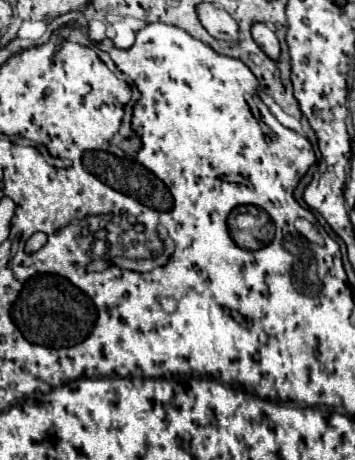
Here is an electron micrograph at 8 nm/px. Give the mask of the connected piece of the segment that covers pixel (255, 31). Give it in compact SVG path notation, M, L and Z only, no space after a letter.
M254 24L252 26L252 36L256 40L256 44L264 50L264 54L270 58L270 60L278 60L280 58L280 44L278 44L278 38L276 34L264 26L264 24Z

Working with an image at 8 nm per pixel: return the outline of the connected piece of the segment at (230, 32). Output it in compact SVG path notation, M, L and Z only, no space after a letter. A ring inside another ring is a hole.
M200 4L198 16L200 16L202 26L208 30L212 38L224 40L228 44L238 42L238 24L226 10L214 8L212 4Z

